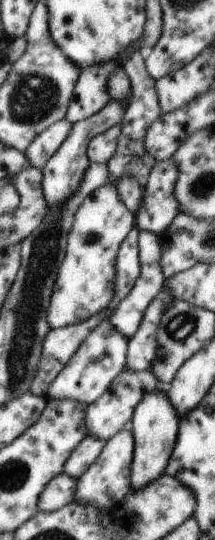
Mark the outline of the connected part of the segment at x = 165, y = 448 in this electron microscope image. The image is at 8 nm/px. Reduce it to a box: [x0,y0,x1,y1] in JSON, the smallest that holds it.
[129,387,181,493]

